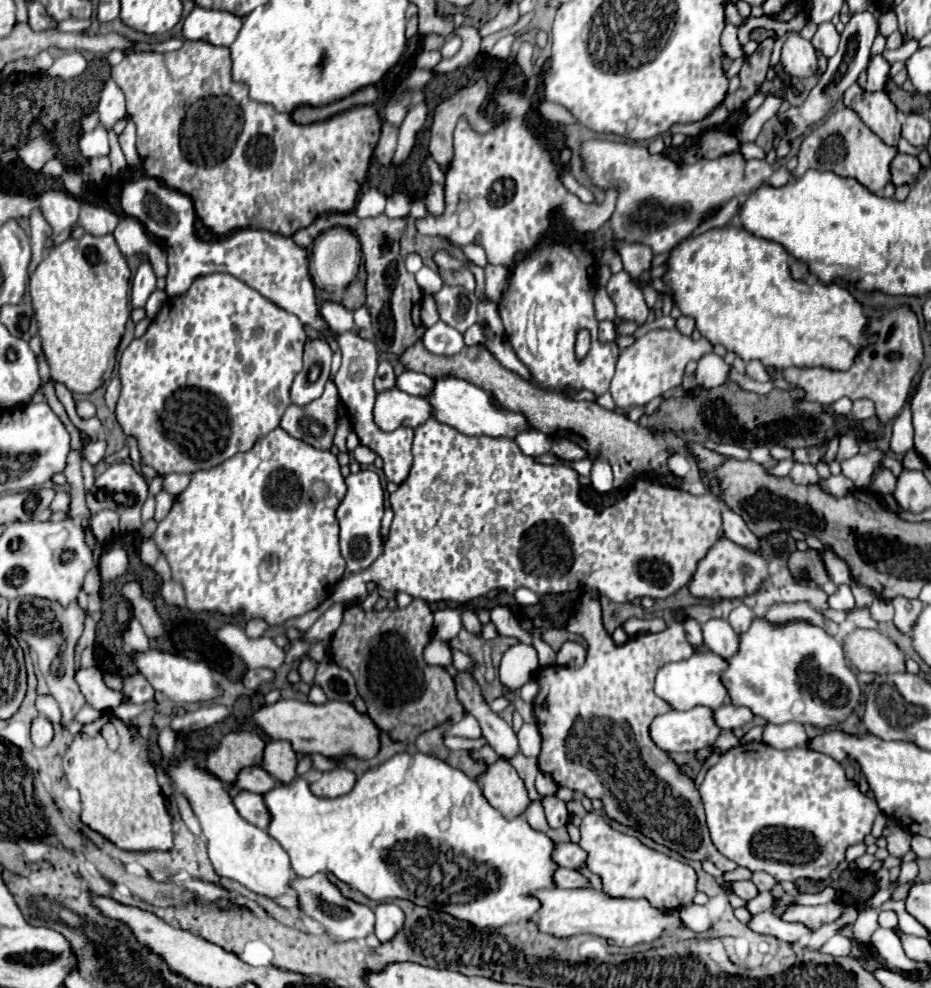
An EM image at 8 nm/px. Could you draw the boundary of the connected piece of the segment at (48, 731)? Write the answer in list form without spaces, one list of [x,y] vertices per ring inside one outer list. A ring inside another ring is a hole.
[[[36,716],[32,720],[32,742],[36,746],[46,746],[54,736],[54,728],[52,728],[52,722],[46,720],[44,716]]]

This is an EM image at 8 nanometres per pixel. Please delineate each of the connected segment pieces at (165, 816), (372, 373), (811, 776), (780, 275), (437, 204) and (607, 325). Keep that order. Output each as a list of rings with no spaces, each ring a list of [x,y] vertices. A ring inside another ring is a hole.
[[[102,716],[100,720],[86,724],[74,738],[68,752],[64,754],[64,772],[70,788],[78,790],[82,800],[82,822],[92,830],[100,832],[106,840],[126,852],[168,852],[174,846],[172,816],[168,812],[166,798],[156,782],[156,770],[148,758],[146,742],[140,738],[136,726],[128,726],[122,720]]]
[[[342,332],[336,334],[336,340],[340,344],[342,352],[342,366],[338,374],[334,376],[334,384],[338,388],[340,400],[348,408],[348,418],[352,422],[352,430],[358,434],[360,444],[372,448],[382,460],[384,460],[384,474],[390,482],[402,484],[412,468],[412,441],[414,438],[414,429],[406,426],[386,432],[378,428],[373,418],[373,407],[376,398],[374,389],[374,378],[376,376],[379,350],[370,340],[358,338],[354,332]]]
[[[762,742],[740,744],[720,754],[718,764],[708,770],[700,786],[700,796],[706,808],[708,830],[718,852],[750,872],[764,870],[772,874],[776,882],[828,878],[830,870],[844,860],[846,848],[860,844],[864,836],[870,834],[874,818],[880,812],[876,800],[868,798],[854,782],[846,780],[844,768],[830,756],[806,748],[776,750]]]
[[[724,226],[708,230],[696,238],[682,240],[668,258],[664,282],[672,288],[682,314],[696,320],[696,328],[706,340],[722,344],[726,350],[734,350],[746,362],[760,360],[764,366],[774,366],[778,370],[790,366],[848,370],[860,350],[878,340],[876,334],[868,332],[870,308],[858,302],[848,288],[842,288],[836,282],[806,284],[802,280],[794,280],[788,258],[786,248],[778,242],[758,238],[742,226]]]
[[[438,182],[430,184],[426,198],[424,198],[424,204],[426,204],[426,210],[434,216],[442,214],[442,208],[444,208],[444,188],[442,188],[442,184],[438,184]]]
[[[602,320],[599,323],[599,340],[602,342],[614,342],[616,338],[616,328],[610,320]]]

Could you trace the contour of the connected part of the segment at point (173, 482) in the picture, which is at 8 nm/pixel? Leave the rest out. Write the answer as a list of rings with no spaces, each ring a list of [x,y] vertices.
[[[174,472],[164,476],[164,490],[168,490],[172,496],[178,496],[188,484],[190,484],[190,476],[188,474]]]

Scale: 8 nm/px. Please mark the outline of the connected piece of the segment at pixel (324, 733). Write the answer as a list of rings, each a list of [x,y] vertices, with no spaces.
[[[280,698],[276,704],[264,704],[252,714],[252,722],[260,732],[264,732],[272,740],[288,740],[298,754],[324,754],[330,758],[340,758],[344,754],[356,754],[358,758],[372,758],[378,752],[378,728],[368,716],[362,716],[356,712],[352,704],[328,700],[326,704],[312,704],[312,702],[300,702],[294,698]]]

